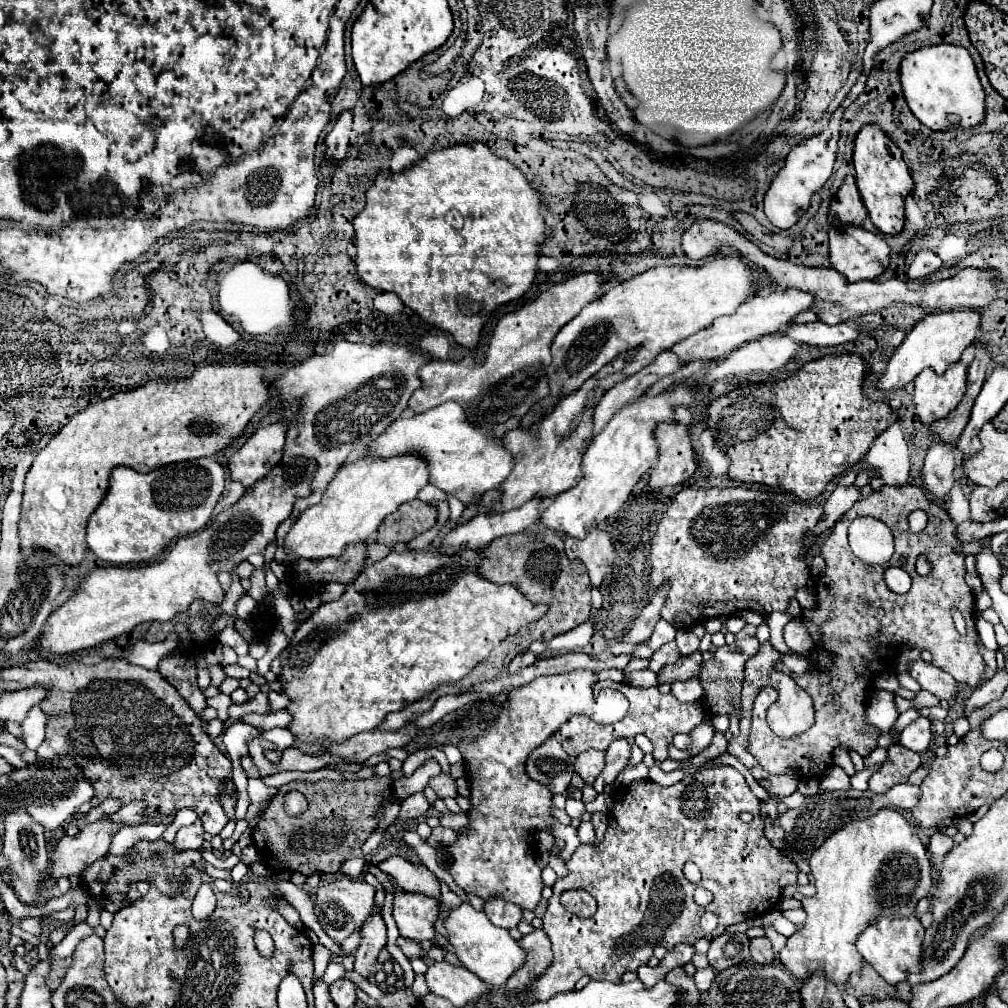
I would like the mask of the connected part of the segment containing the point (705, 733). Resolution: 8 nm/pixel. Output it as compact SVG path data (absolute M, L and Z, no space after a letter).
M704 722L704 724L696 726L696 728L688 734L690 746L688 746L686 750L690 752L690 756L700 754L702 750L706 750L706 746L710 746L712 736L714 736L714 726L712 726L712 722Z

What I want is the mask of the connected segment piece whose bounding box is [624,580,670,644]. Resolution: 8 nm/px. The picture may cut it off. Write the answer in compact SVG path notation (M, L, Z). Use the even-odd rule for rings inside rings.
M666 580L664 586L654 592L650 604L642 610L642 614L634 620L632 630L624 636L624 642L642 644L642 642L646 642L646 640L652 636L656 622L662 618L662 616L660 616L660 608L664 606L664 600L666 600L666 594L668 594L668 586L670 586L670 582Z

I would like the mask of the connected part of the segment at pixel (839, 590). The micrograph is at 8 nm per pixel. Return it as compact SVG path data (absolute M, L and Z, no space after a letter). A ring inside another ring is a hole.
M882 486L874 490L868 498L860 498L840 522L834 524L820 554L826 562L826 572L818 580L818 608L802 610L806 628L814 638L818 648L832 650L836 654L832 670L820 670L818 674L798 676L790 672L782 662L776 662L776 670L788 674L814 702L816 722L794 738L776 736L766 724L766 710L778 698L774 688L760 688L754 700L752 710L752 728L748 736L748 750L760 762L760 766L770 774L782 774L796 768L804 776L822 776L824 770L832 764L832 750L836 746L856 750L860 756L868 756L876 748L876 738L880 730L866 726L864 708L866 708L866 688L875 671L888 672L893 669L890 661L896 660L896 644L908 642L912 648L930 650L932 662L952 674L960 686L978 688L986 670L984 658L976 644L974 628L974 594L964 580L964 554L960 552L962 542L956 536L956 524L944 508L928 500L926 492L920 486ZM916 508L922 508L928 514L926 530L914 534L908 530L908 514ZM872 516L890 526L894 534L896 554L888 564L870 566L860 562L848 546L848 524L854 518ZM920 554L926 554L932 564L930 576L918 576L914 562ZM906 556L902 568L912 576L912 588L906 594L892 592L884 582L884 572L890 566L900 566L898 558ZM952 610L962 612L966 620L966 636L960 636L954 628Z

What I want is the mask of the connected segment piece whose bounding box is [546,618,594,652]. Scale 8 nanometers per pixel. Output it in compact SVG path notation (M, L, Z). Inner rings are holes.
M588 618L584 624L576 626L574 630L564 632L564 636L562 636L562 634L554 636L554 638L546 644L546 648L548 648L548 650L566 650L566 652L574 650L574 652L580 652L580 650L590 642L592 634L594 634L594 618Z

